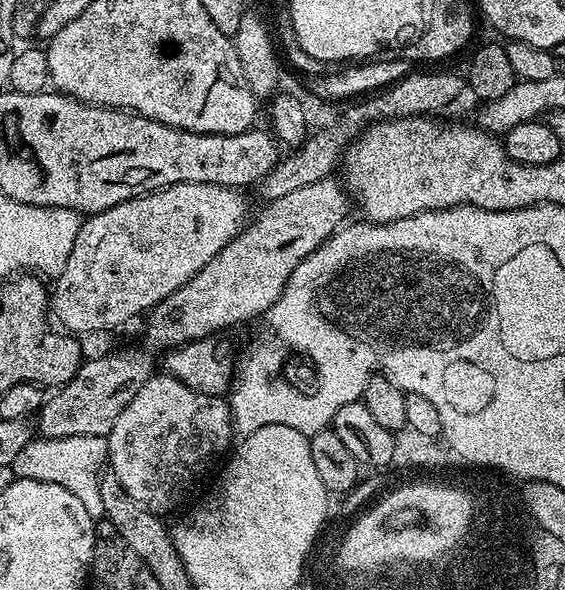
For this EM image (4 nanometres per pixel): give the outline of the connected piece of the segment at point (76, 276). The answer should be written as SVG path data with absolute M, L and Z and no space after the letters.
M175 183L168 185L162 189L155 190L154 193L145 193L142 197L135 199L127 199L123 203L119 203L115 207L111 207L102 213L94 213L86 216L82 220L79 231L75 235L75 243L71 247L71 255L67 255L67 263L63 267L61 274L55 278L54 287L51 289L51 296L47 306L48 312L58 321L60 328L70 335L82 335L81 333L101 333L104 329L117 329L120 325L128 323L132 317L148 314L153 308L160 303L161 300L167 299L172 292L179 291L179 287L183 287L183 283L187 283L199 271L203 271L203 267L207 267L207 263L211 263L211 259L215 259L215 255L219 255L219 251L223 251L223 247L227 247L227 243L231 243L231 239L235 239L245 228L247 224L247 216L245 217L245 197L244 192L237 189L228 189L225 185L212 185L211 183Z

